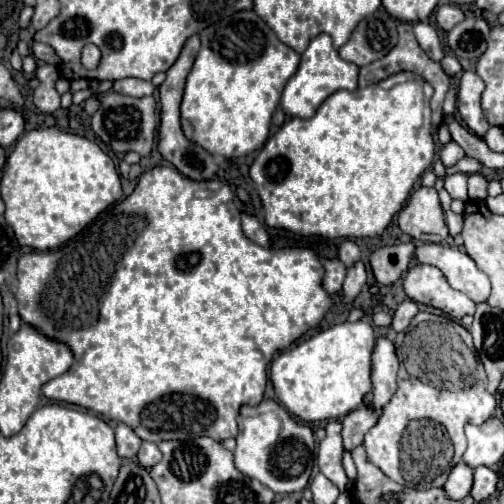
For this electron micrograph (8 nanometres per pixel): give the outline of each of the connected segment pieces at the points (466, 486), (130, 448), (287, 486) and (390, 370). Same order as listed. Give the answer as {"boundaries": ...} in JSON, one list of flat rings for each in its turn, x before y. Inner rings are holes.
{"boundaries":[[[464,462,456,464,444,484,444,490,448,492,448,496,452,496,454,500,464,498,470,490,472,490,472,468]],[[126,424,116,426,116,446,118,446,120,458,134,460,140,450,140,444,142,444,142,440,136,436,136,432,130,426,126,426]],[[262,400,256,406,242,406,240,434,236,436,236,468,268,486,274,494,294,494,306,488,314,466,314,434,308,424,292,418,276,400]],[[380,336,374,352,372,352,372,398,368,406,380,410,388,404,388,400,396,392,396,372,398,372,398,356,394,342,386,336]]]}

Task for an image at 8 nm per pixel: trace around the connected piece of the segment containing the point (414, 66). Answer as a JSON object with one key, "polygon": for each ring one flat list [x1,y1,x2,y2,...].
{"polygon":[[404,22,404,24,398,24,398,32,400,32,400,40,398,40,396,48,392,48,392,52,388,52,388,56,384,56,382,60,376,60,376,62,372,62,372,64,360,68,360,82,358,82,358,84,364,88,364,86,368,86,368,84,380,82,380,80,384,80,384,78,388,78,388,76,392,76,392,74,396,74,396,72,402,72,402,70,410,70,410,72,420,74,420,76,422,76,428,84,432,84,432,88,434,88,434,96,432,96,430,106,432,106,432,128,436,130,436,128,442,124,442,102,444,102,446,92,450,90,450,76,442,70,440,64,432,62,432,60,424,54,424,50,420,48,420,44,418,44,416,38,414,38,412,24,406,24,406,22]]}

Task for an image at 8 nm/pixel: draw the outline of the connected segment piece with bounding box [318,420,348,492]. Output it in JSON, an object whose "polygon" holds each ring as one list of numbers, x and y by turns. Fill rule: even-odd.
{"polygon":[[330,420,326,426,326,438,318,446,318,466,328,480,332,480,342,492,344,484,348,482,348,476,342,468,342,440,340,440,340,422]]}

